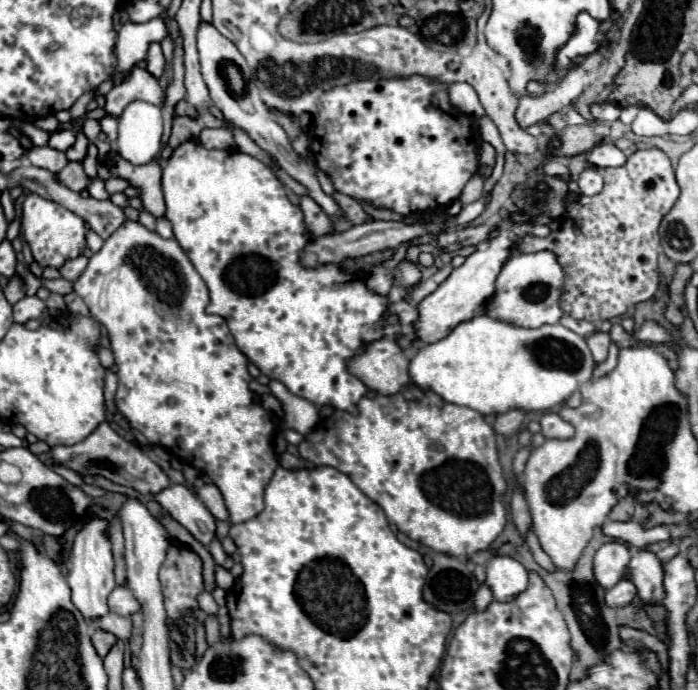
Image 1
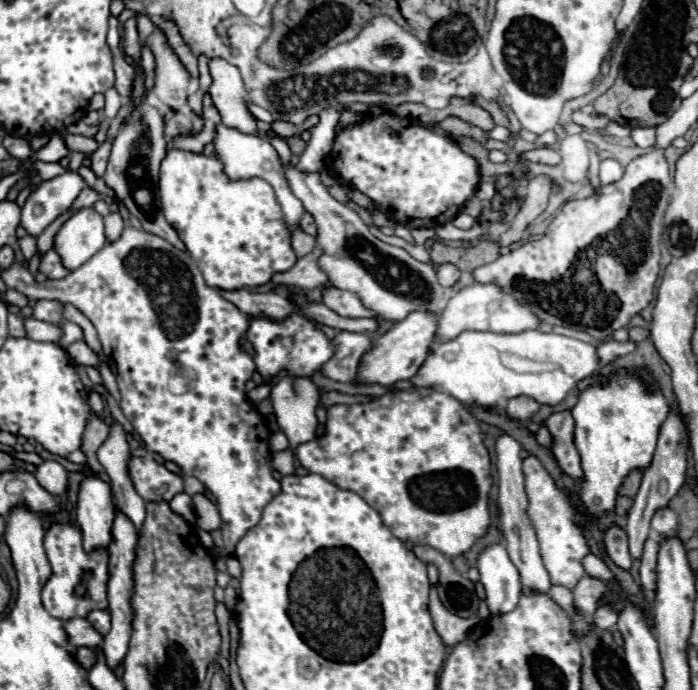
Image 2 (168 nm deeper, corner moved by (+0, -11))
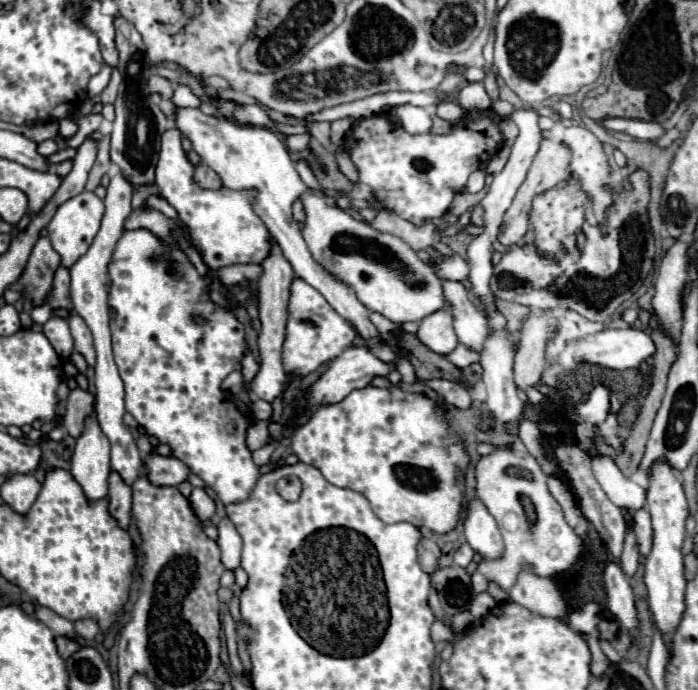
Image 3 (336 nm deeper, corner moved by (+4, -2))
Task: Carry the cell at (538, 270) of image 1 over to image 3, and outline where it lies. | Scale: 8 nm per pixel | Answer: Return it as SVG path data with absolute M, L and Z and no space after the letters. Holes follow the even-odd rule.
M445 305L441 311L421 319L417 329L417 339L433 353L449 355L457 345L457 337L455 331L451 331L451 325L453 325L451 311L449 305Z

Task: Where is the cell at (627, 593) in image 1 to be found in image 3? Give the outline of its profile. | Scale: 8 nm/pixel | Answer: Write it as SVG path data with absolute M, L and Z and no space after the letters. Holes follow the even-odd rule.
M585 603L577 609L573 609L567 617L565 623L579 635L589 635L595 631L599 623L599 607L597 603Z

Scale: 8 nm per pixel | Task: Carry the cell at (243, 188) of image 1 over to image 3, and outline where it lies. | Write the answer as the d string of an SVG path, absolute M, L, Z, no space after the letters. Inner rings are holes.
M167 129L161 137L161 151L155 169L155 183L179 213L179 221L189 229L195 247L201 251L203 261L211 269L219 269L233 263L261 263L269 255L269 231L253 211L253 191L219 189L207 191L193 181L195 165L187 159L181 147L181 135L177 129Z

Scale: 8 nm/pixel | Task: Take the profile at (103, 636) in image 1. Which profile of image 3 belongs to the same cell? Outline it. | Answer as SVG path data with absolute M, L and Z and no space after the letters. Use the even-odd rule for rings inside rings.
M55 637L55 645L57 645L57 651L63 659L67 659L69 655L73 655L73 651L79 649L79 645L69 637Z

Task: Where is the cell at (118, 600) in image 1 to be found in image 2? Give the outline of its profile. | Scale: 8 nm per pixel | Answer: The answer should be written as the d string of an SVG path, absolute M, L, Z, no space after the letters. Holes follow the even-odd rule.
M91 610L89 614L87 614L87 620L105 636L107 632L109 632L109 628L111 628L111 614L109 614L109 610Z

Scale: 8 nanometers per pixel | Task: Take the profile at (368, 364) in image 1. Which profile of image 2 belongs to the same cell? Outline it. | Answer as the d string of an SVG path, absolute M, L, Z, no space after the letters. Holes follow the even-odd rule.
M339 332L333 338L335 356L325 364L323 376L337 380L337 382L357 382L359 366L363 362L363 354L373 350L375 342L367 334L353 334L353 332Z

